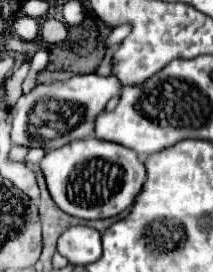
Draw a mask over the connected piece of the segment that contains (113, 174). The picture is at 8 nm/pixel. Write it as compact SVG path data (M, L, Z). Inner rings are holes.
M98 138L76 140L62 148L48 150L40 160L40 170L54 204L62 212L82 220L118 216L132 206L146 178L144 164L130 148Z

